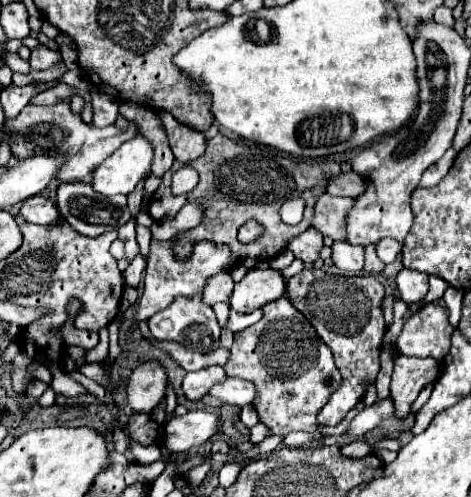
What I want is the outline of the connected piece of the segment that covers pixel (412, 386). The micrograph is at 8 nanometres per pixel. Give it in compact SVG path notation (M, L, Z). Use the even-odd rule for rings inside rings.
M398 354L394 358L394 372L390 384L390 396L396 404L396 418L408 416L410 404L418 392L432 384L440 374L440 362L436 358L410 358Z

